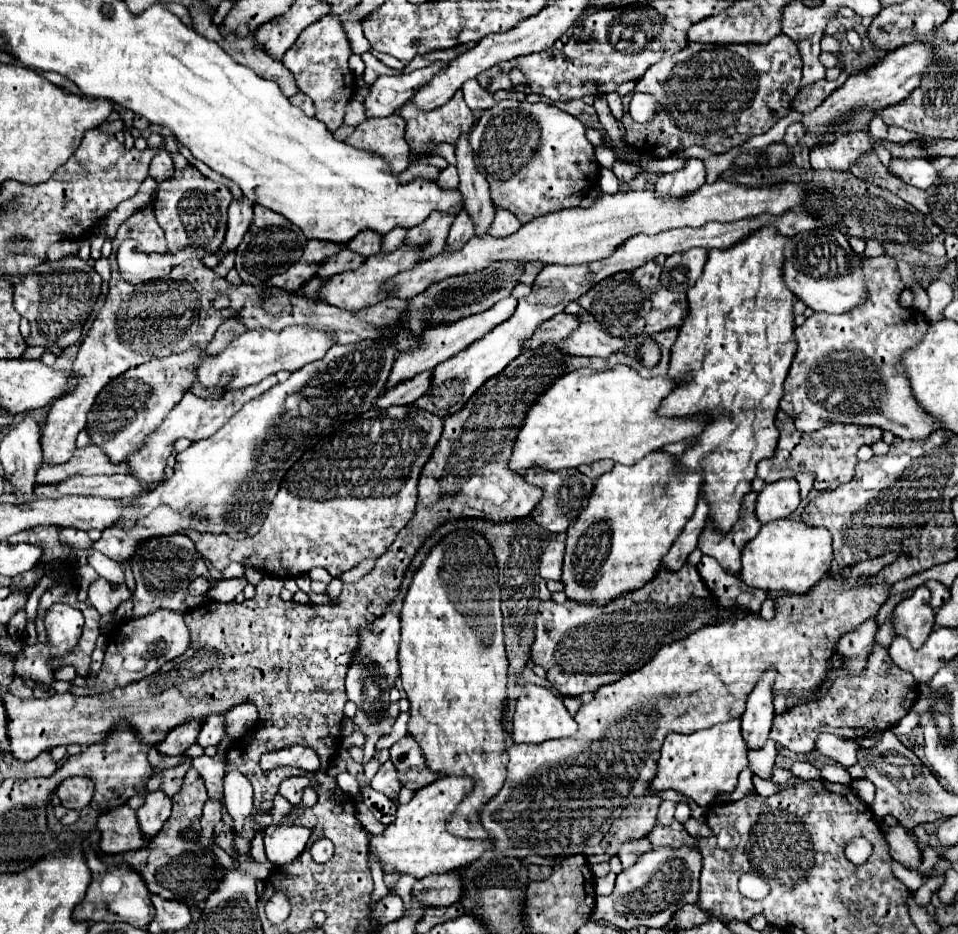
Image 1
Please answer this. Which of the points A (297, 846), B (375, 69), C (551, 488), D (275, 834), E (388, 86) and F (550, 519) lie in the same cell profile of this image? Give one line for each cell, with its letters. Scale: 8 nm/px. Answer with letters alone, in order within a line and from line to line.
A D
B
C F
E

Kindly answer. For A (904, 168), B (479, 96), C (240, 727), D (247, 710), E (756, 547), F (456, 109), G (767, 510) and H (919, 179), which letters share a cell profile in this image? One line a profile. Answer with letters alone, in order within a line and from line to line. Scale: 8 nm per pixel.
A H
B
C D
E
F
G

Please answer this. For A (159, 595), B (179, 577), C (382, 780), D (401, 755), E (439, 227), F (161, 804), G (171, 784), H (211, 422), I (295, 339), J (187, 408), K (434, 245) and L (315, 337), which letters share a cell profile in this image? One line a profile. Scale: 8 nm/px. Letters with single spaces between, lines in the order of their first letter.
A B
C
D
E K
F
G
H J
I L

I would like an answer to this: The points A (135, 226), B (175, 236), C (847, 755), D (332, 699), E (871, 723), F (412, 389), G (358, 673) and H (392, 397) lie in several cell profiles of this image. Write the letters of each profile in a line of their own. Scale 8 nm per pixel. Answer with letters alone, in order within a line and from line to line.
A
B
C
D
E
F H
G

